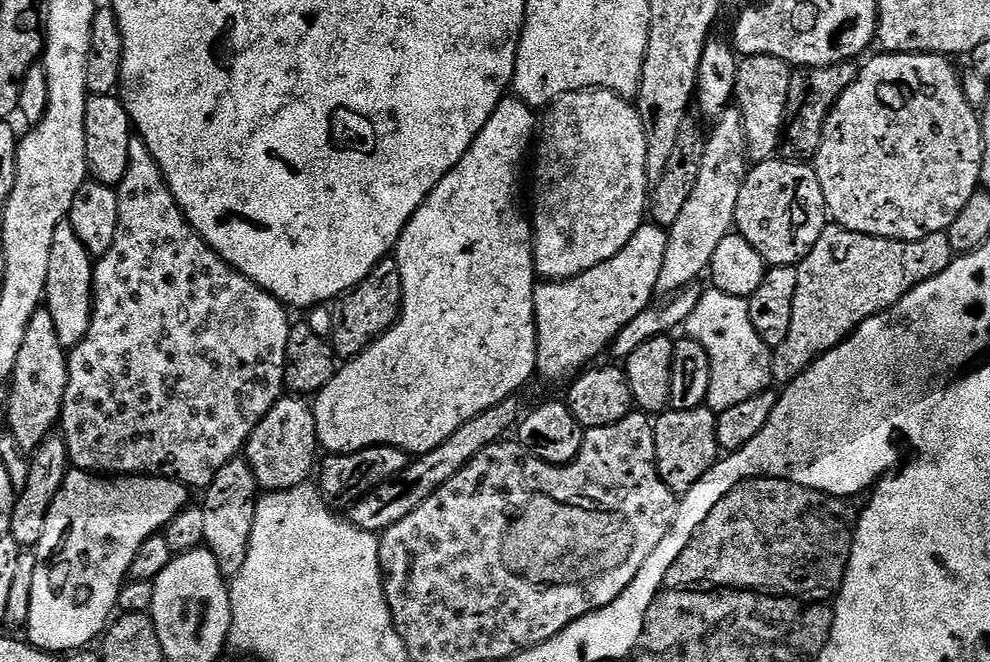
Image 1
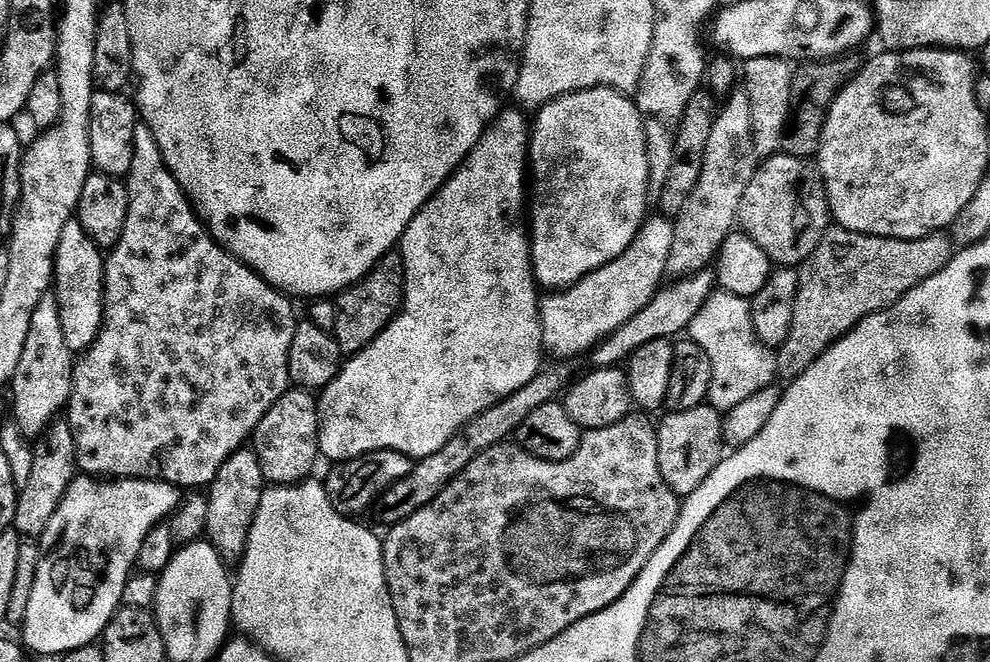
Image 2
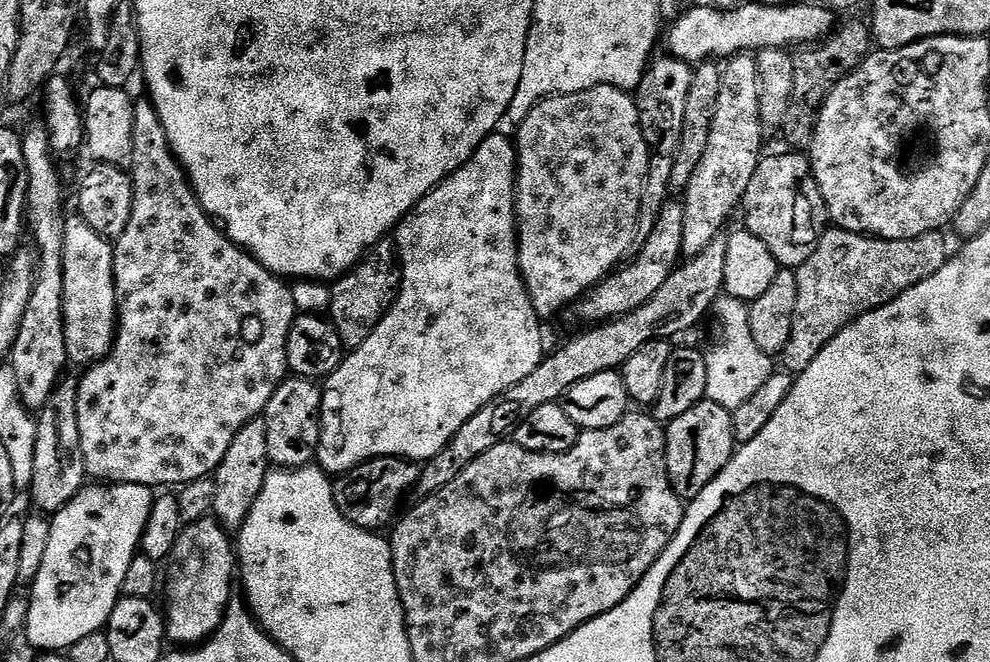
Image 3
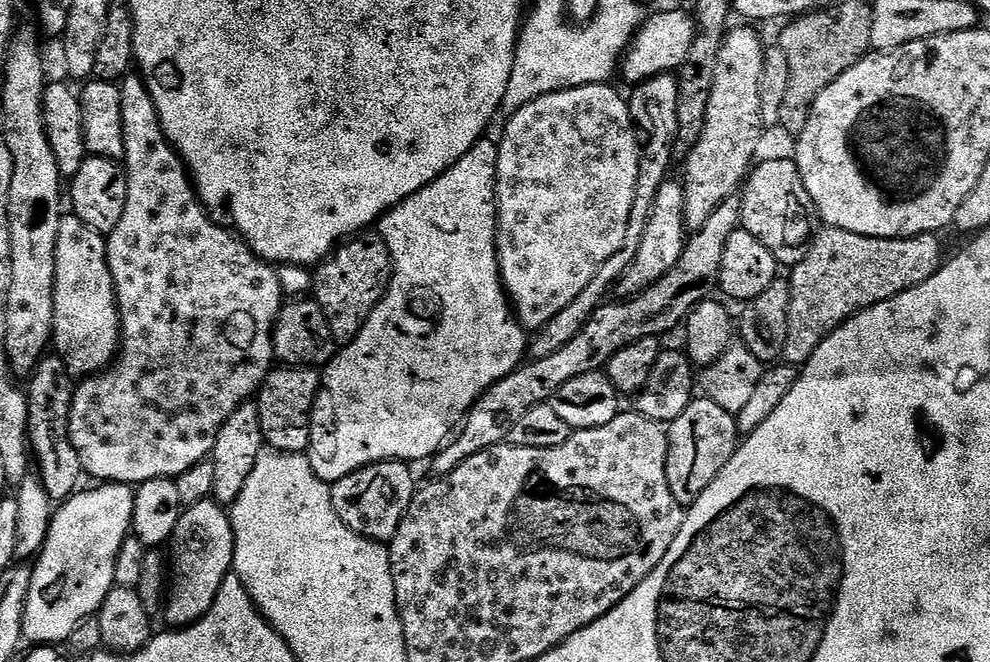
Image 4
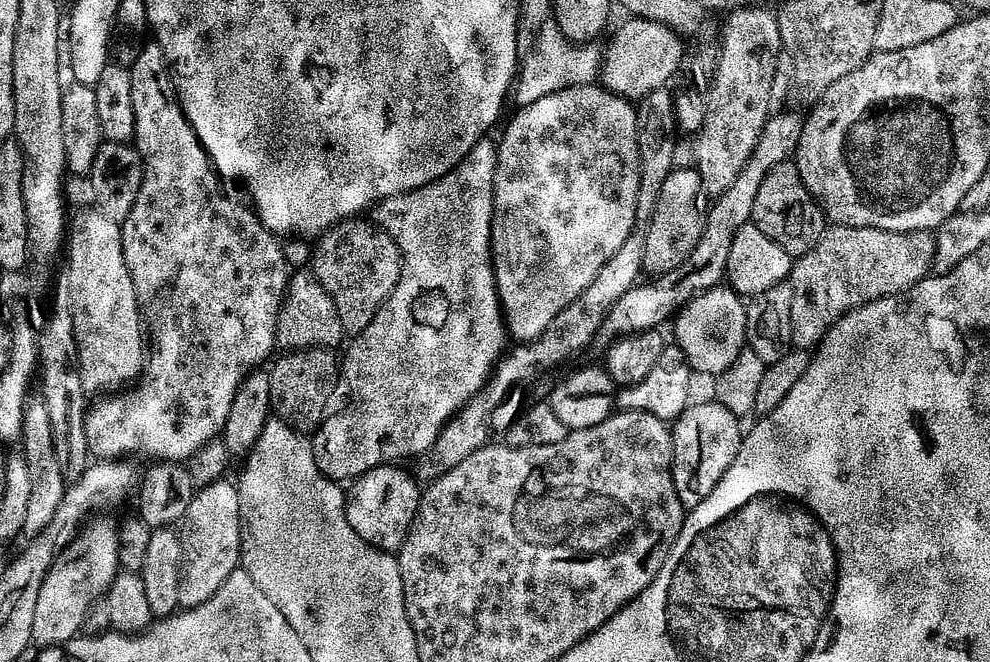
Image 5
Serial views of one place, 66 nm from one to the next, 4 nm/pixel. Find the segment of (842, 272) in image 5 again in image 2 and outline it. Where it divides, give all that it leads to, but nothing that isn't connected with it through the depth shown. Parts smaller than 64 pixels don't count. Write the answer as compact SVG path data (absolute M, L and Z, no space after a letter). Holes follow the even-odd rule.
M839 226L829 227L822 242L818 242L814 254L798 268L800 281L798 298L794 302L794 322L790 326L790 338L786 338L784 345L776 352L779 379L784 382L798 379L829 346L851 332L868 316L891 308L910 290L934 278L934 274L938 274L949 264L953 255L954 245L944 234L923 236L917 240L891 240L885 236L858 234Z

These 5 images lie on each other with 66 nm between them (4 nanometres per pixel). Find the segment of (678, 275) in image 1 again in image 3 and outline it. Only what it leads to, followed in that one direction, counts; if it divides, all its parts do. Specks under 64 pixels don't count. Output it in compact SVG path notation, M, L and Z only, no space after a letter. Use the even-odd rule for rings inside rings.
M755 55L733 56L720 73L718 106L714 110L710 138L706 142L706 154L702 154L702 162L698 162L694 178L690 178L682 193L682 253L685 257L697 256L716 236L721 235L732 211L741 207L746 186L750 186L750 178L754 178L754 170L758 170L762 159L760 147L764 144L764 135L766 129L760 122Z

